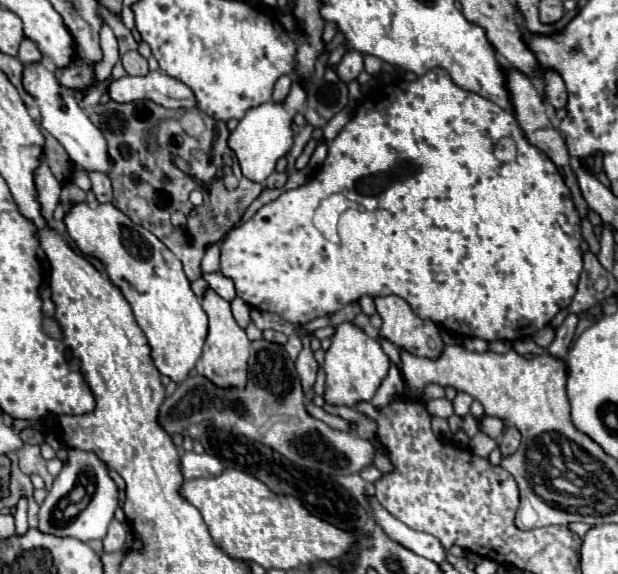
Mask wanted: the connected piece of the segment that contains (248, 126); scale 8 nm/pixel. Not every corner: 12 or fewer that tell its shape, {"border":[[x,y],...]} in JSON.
{"border":[[295,76],[281,102],[251,108],[229,148],[243,174],[265,182],[293,146],[307,100]]}

